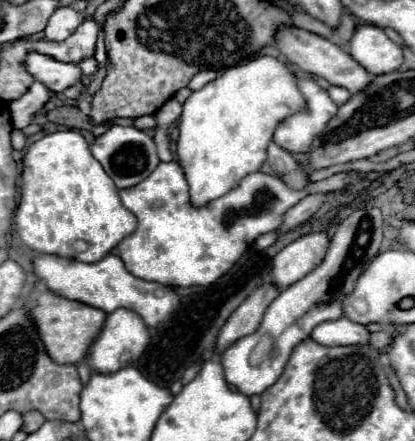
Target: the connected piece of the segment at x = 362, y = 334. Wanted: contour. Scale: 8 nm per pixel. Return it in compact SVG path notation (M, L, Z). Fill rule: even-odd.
M347 318L319 324L311 338L323 346L363 346L371 342L371 332L363 324L351 324Z

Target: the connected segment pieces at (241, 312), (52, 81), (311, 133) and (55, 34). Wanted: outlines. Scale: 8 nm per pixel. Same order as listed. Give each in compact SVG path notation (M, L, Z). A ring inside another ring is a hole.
M261 284L259 288L255 288L255 292L229 316L227 324L221 328L217 336L215 354L221 354L243 336L253 334L259 328L267 306L271 304L271 300L275 300L277 294L279 288L275 288L273 284Z
M31 52L25 64L27 64L27 70L33 74L33 78L43 82L55 94L83 80L83 72L77 64L65 64L65 62L59 62L51 56L43 56L37 52Z
M299 78L297 86L307 100L307 110L301 110L279 122L273 136L273 142L291 154L299 154L311 148L315 136L323 132L323 128L337 114L339 108L329 98L327 90L323 90L315 80Z
M63 6L63 8L57 8L53 12L53 16L49 18L47 22L47 28L45 28L45 40L51 40L51 42L61 42L65 40L67 36L71 36L71 32L75 32L75 28L83 22L83 16L79 12L75 12L73 8L69 6Z

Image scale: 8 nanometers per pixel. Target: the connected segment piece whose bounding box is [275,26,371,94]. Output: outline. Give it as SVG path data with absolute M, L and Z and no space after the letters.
M281 28L277 32L277 38L275 38L275 46L281 50L281 54L285 54L291 64L295 64L299 70L303 72L309 72L309 74L315 74L315 76L321 76L325 78L329 84L335 84L335 86L341 86L345 90L349 90L351 94L359 94L363 88L367 88L367 84L371 84L371 74L359 64L355 62L341 46L333 44L333 40L327 40L327 38L321 38L321 36L315 36L313 32L303 32L301 28Z

